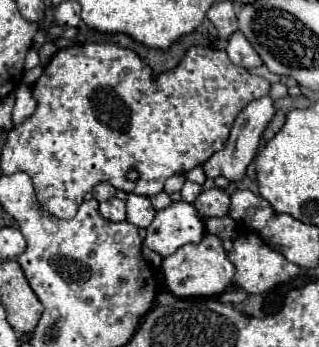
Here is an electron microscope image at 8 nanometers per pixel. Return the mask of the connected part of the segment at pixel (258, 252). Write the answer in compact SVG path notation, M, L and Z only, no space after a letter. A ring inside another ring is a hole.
M244 232L234 240L234 248L228 254L228 258L232 260L232 264L236 266L236 274L234 280L240 288L244 288L248 294L264 294L268 290L272 290L278 284L290 282L298 272L300 266L290 264L286 258L282 258L282 254L270 250L260 238L256 238L254 232ZM284 260L284 262L282 262Z

